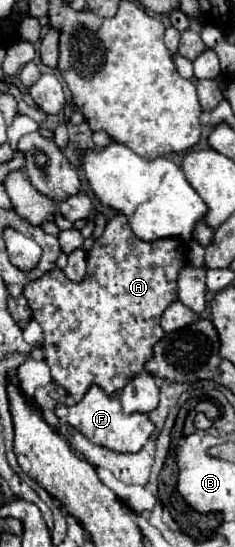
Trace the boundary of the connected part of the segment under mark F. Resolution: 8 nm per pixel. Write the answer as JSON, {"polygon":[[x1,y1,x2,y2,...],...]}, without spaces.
{"polygon":[[92,385,90,391,84,395,84,399,74,407,58,405,56,415,60,419,66,419,76,431,82,431,82,435,86,435,86,439,90,439,92,443,102,443,102,447,110,447,110,451,122,451,122,453,138,453,154,431,154,425,148,419,148,415,144,413,124,415,118,395,110,397,96,385]]}

